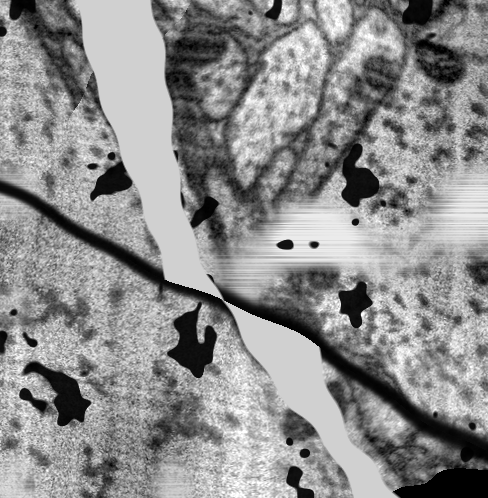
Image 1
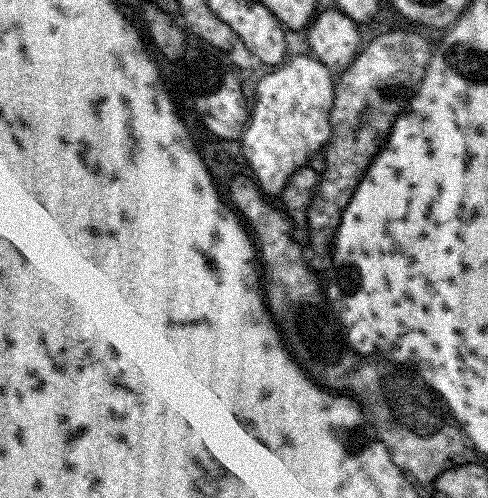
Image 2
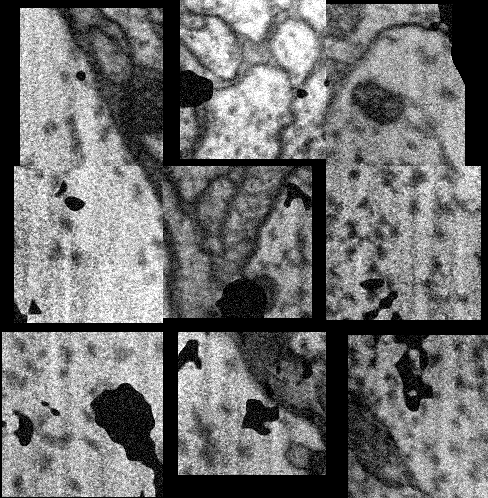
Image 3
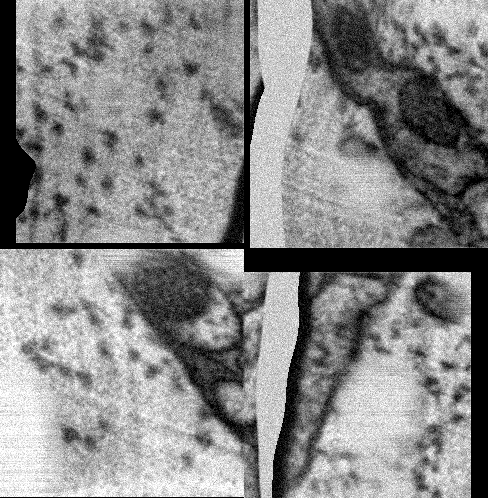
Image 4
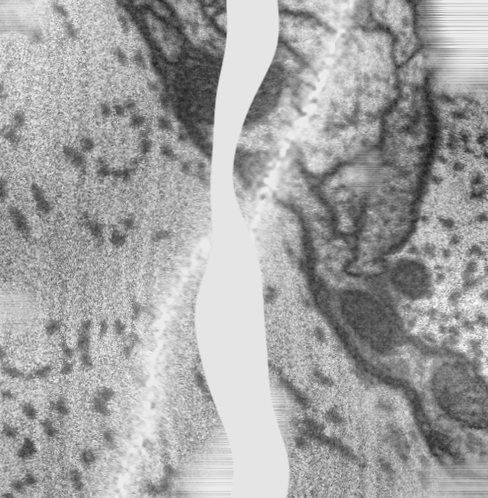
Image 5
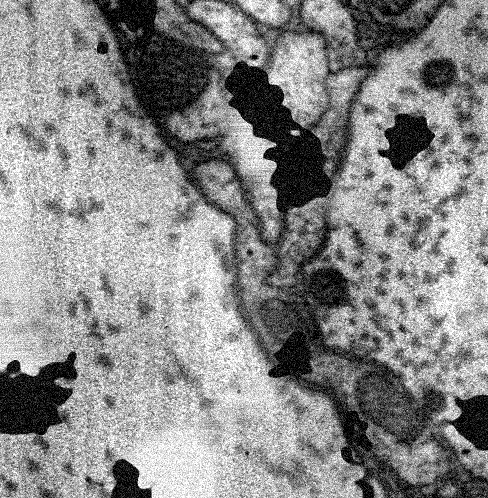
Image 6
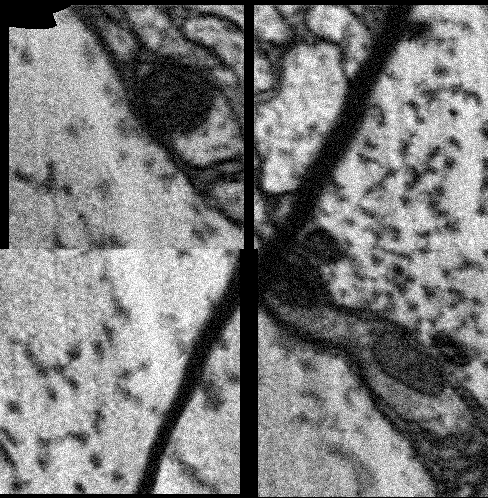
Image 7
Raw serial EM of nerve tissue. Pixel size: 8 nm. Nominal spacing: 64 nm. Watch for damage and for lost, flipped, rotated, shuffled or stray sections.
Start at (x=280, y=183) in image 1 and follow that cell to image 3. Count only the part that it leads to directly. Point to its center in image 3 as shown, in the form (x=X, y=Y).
(x=212, y=206)

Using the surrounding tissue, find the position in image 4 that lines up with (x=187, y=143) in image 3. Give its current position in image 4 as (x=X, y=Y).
(x=230, y=344)

